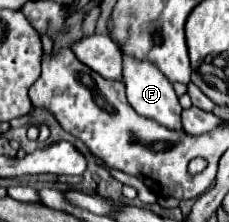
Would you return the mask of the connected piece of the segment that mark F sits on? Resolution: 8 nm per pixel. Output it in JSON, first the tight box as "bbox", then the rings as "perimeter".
{"bbox":[124,55,186,131],"perimeter":[[[124,55],[124,85],[126,85],[128,101],[136,113],[140,113],[142,117],[154,119],[172,131],[182,131],[182,117],[180,117],[182,107],[176,95],[184,95],[186,85],[174,83],[174,89],[172,89],[172,83],[154,65],[150,65],[148,61],[134,61],[132,57],[126,57],[126,55]]]}

